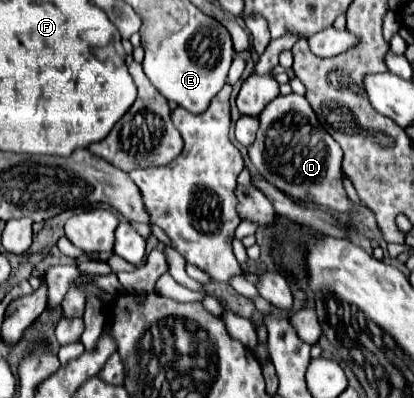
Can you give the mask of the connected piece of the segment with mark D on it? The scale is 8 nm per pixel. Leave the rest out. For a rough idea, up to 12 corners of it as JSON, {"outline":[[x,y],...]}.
{"outline":[[280,95],[248,155],[302,203],[352,209],[342,149],[306,97]]}

